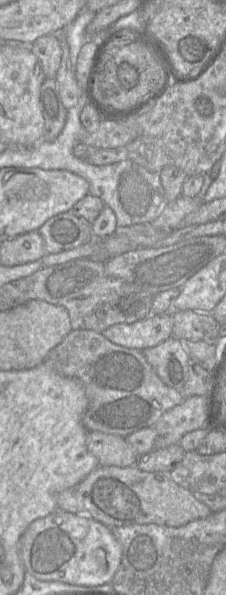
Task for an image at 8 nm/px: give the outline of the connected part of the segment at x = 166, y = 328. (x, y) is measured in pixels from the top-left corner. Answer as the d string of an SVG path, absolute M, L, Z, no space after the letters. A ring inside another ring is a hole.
M172 312L151 314L133 323L115 324L102 334L112 343L143 351L173 336Z

